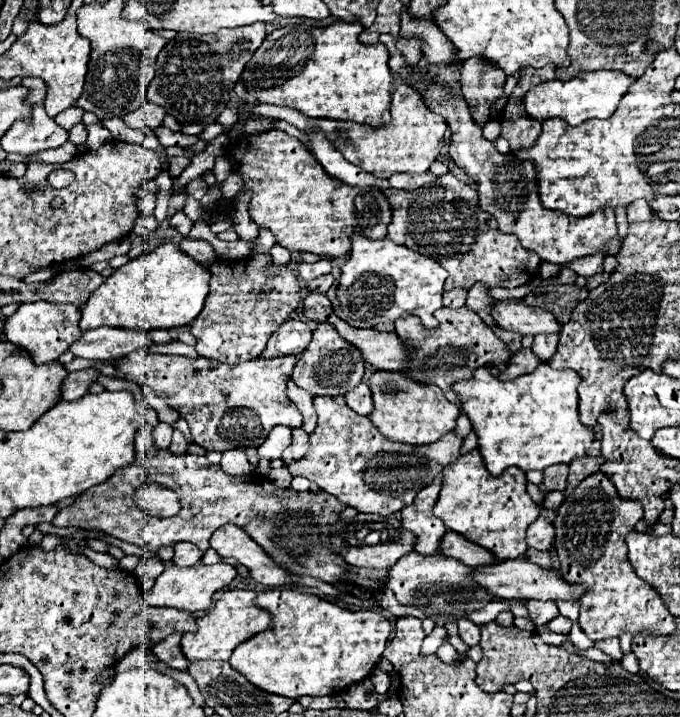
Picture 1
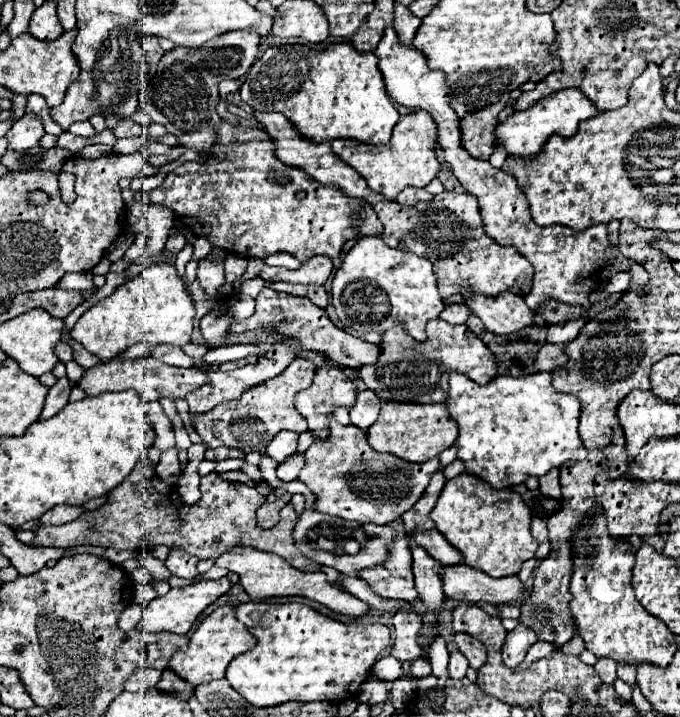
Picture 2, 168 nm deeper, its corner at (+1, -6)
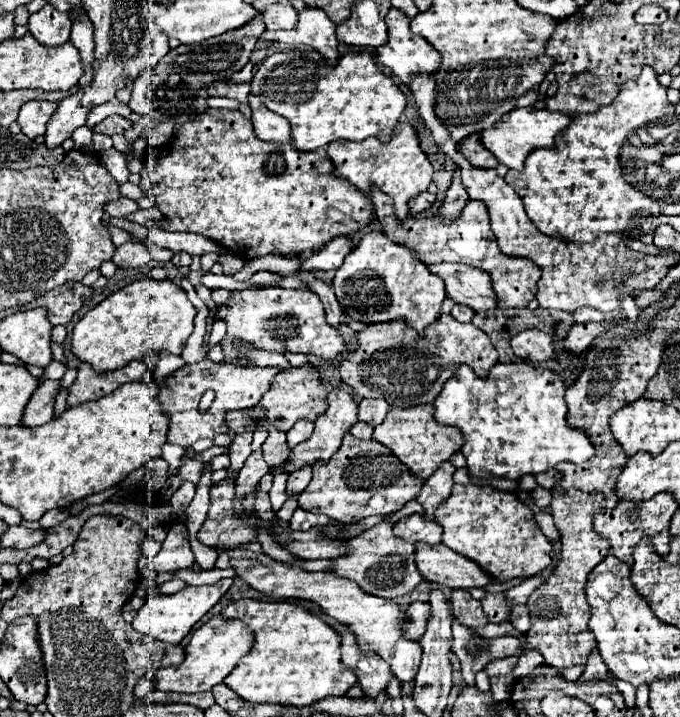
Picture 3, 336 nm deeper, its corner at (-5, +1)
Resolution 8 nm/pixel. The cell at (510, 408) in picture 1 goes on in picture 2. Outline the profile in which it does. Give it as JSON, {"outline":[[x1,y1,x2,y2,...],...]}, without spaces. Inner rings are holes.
{"outline":[[452,372,450,390,448,390,448,416,458,424,458,458,466,464,466,474,478,476,492,484,492,488,502,490,514,484,522,484,530,476,544,476,552,468,560,468,568,460,584,460,588,450,584,448,578,436,578,418,580,404,570,394,558,394,552,388,548,372,538,372,530,376,496,376,486,386,480,386,468,376]]}

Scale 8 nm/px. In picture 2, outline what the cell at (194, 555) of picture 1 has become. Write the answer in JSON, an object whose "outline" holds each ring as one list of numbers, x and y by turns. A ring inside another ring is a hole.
{"outline":[[170,548,170,554,164,564,174,576,180,576,180,578,196,578,198,576,198,570,196,570,198,558,190,556,188,552,184,552,180,548]]}

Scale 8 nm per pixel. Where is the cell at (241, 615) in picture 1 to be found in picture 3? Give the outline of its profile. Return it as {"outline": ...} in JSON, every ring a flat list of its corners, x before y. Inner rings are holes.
{"outline":[[222,615,212,617,200,629,194,631,190,643,186,645,186,657,180,665,170,665,158,669,156,687,160,691,178,691,178,693,196,693,196,691,210,691,212,685,222,683,228,673,238,665,240,657,246,655,254,645,252,631,240,619,224,619]]}

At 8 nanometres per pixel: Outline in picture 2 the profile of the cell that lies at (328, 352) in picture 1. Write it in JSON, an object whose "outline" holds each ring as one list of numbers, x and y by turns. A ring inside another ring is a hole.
{"outline":[[328,360,328,364,332,368,320,368,312,386,296,396,296,408,306,418,308,432,312,432,316,440,330,436,328,414,338,406,352,406,356,402,356,384,348,380,334,362]]}

